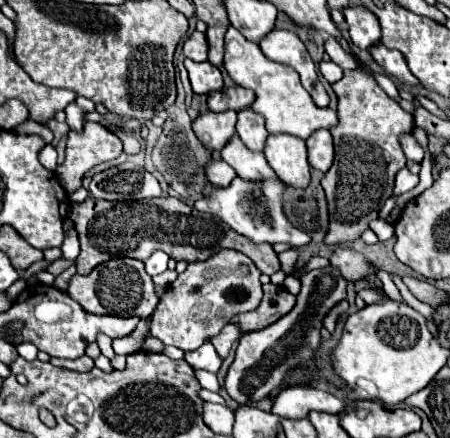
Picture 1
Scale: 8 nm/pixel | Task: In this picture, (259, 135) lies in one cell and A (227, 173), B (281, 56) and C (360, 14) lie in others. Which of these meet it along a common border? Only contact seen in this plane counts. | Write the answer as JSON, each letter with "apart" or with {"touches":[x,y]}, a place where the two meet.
{"A":"apart","B":"apart","C":"apart"}

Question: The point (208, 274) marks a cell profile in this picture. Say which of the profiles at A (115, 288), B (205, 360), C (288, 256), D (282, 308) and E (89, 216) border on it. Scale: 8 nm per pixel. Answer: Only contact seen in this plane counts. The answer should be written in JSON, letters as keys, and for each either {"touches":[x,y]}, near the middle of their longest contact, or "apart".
{"A":{"touches":[155,307]},"B":{"touches":[198,346]},"C":"apart","D":{"touches":[251,309]},"E":{"touches":[235,250]}}

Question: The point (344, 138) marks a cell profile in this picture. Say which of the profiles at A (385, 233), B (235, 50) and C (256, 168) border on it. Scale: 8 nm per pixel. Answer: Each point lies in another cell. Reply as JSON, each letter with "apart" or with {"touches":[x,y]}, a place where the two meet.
{"A":{"touches":[373,220]},"B":{"touches":[337,121]},"C":"apart"}

